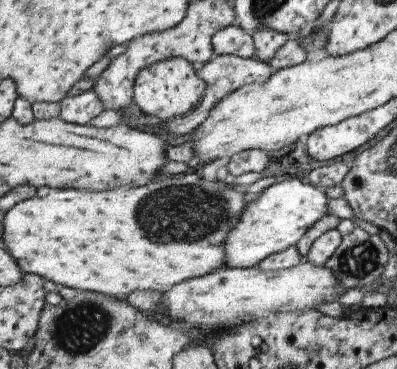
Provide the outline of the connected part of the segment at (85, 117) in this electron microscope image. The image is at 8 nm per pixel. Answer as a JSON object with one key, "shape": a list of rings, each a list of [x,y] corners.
{"shape":[[[94,89],[86,90],[79,96],[67,96],[61,101],[59,118],[66,123],[90,125],[102,112],[102,102]]]}

